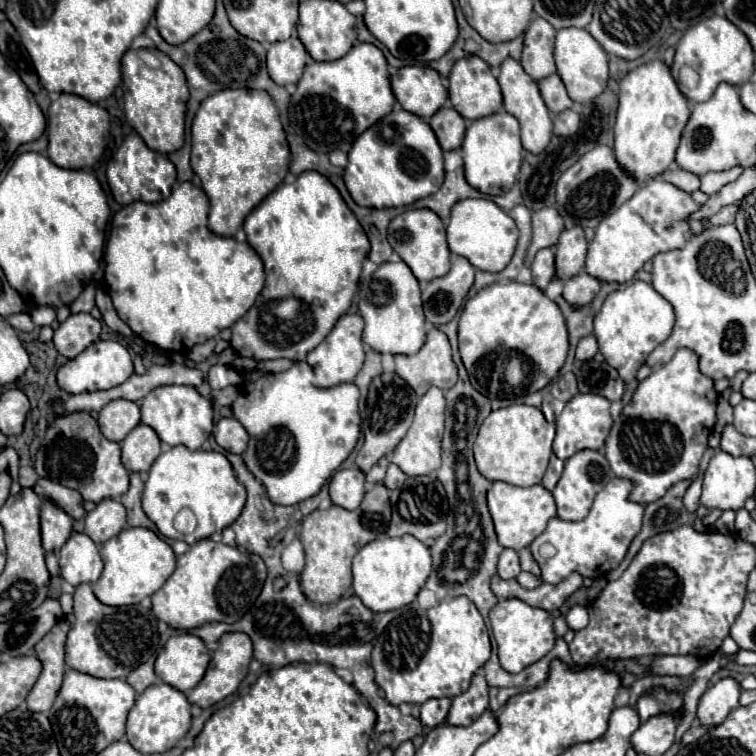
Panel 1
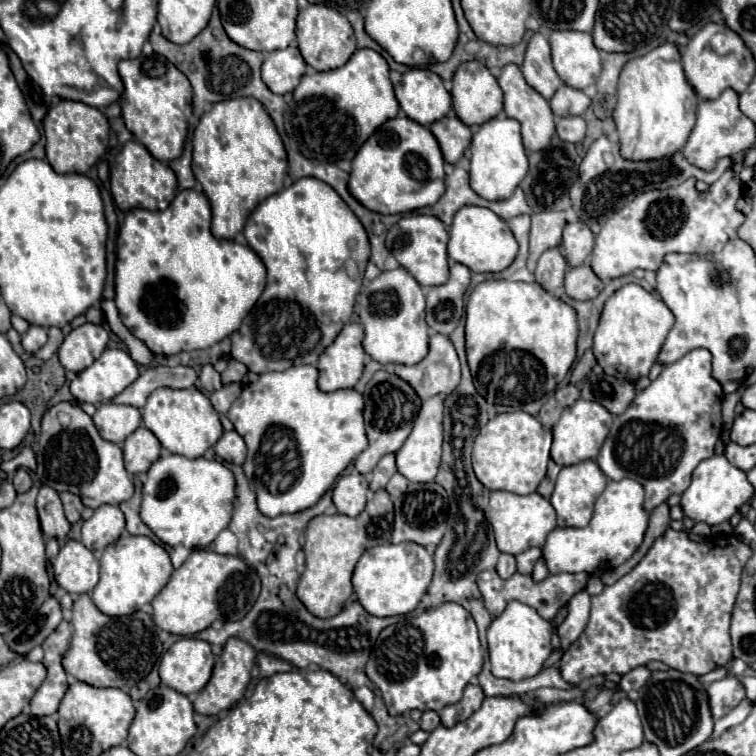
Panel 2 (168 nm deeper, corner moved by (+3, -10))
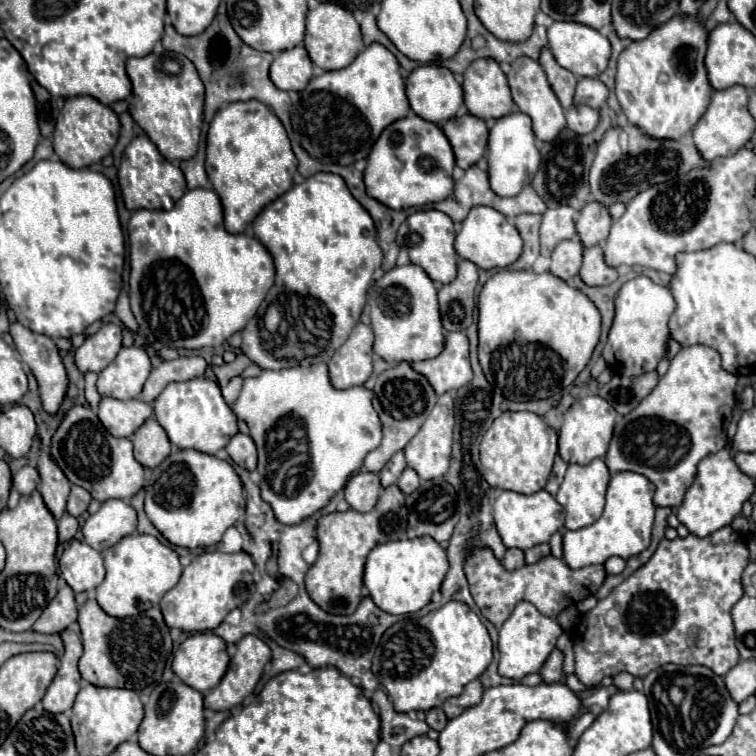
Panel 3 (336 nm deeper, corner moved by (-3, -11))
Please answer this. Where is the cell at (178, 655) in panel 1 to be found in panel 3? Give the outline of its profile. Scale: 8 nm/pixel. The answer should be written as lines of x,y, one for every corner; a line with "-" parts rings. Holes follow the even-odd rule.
197,633
185,639
173,657
173,673
197,691
213,689
225,675
229,655
225,641
213,633

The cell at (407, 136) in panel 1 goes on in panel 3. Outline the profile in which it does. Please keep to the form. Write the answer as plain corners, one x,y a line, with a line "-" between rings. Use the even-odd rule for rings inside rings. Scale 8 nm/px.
415,113
413,117
409,115
391,123
367,155
367,167
363,173
367,195
391,209
423,207
447,199
453,191
453,177
449,173
453,173
455,157
447,137
437,127
439,125
425,121
-
421,127
427,131
419,131
-
405,139
407,143
403,143

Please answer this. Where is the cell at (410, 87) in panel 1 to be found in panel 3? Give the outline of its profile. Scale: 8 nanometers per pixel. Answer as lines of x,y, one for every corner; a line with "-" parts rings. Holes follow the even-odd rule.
419,65
405,79
405,93
411,109
431,121
451,119
463,103
463,89
453,73
441,65

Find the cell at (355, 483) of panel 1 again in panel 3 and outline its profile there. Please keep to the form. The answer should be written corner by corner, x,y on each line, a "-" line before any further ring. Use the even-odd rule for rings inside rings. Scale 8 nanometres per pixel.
369,471
355,473
347,485
345,485
345,501
351,505
351,509
359,513
367,513
375,507
381,493
379,477

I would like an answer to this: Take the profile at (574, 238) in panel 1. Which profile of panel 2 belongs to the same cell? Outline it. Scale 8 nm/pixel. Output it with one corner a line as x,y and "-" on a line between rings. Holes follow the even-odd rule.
577,220
577,222
571,222
565,226
561,248
571,266
585,264
591,256
593,244
595,244
595,236
593,236
591,228
585,226
585,222

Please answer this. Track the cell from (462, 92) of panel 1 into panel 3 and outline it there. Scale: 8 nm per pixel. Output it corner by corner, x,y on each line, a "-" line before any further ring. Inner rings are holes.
477,59
463,73
465,105
479,119
499,119
513,111
507,77
493,59

